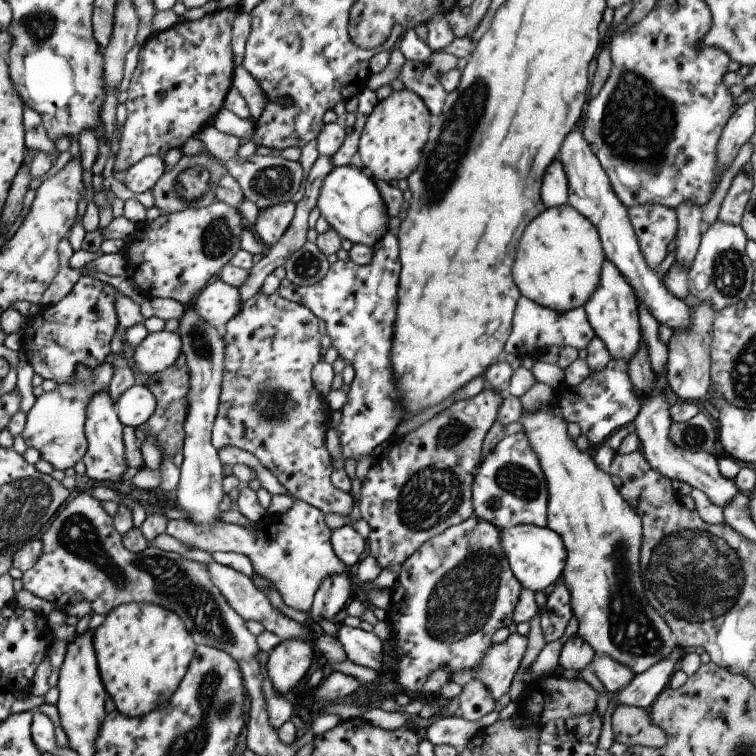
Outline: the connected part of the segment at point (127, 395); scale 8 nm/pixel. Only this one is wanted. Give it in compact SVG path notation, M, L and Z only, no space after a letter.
M135 382L119 396L114 406L123 425L138 429L152 416L157 407L157 400L148 386Z

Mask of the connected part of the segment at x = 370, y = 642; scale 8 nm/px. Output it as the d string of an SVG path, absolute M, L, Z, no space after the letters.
M343 624L337 631L337 637L344 647L347 658L354 664L375 670L376 672L382 671L382 668L384 668L384 660L382 658L385 656L384 641L374 635L372 631L365 631L362 627L355 628Z

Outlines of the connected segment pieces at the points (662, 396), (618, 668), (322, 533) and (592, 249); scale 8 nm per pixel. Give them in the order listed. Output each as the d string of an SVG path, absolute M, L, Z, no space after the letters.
M657 377L657 382L652 392L641 399L641 409L635 418L634 431L639 436L642 450L648 464L666 478L680 480L693 486L694 489L701 490L714 504L724 508L727 502L740 491L734 481L722 476L719 471L717 456L713 452L692 452L678 448L669 439L670 415L669 408L672 406L674 398L670 392L666 378Z
M595 655L588 669L591 669L600 682L613 694L628 686L636 676L628 665L619 663L609 656L599 657Z
M296 499L293 507L282 516L262 518L249 529L223 521L214 527L197 527L196 523L176 518L169 520L165 532L201 551L245 554L250 558L255 574L275 584L284 604L294 610L309 612L315 592L326 577L350 574L350 569L333 553L332 530L326 524L325 514L300 499Z
M568 203L547 207L528 224L518 244L512 278L526 298L563 313L583 307L600 282L604 249L596 227Z

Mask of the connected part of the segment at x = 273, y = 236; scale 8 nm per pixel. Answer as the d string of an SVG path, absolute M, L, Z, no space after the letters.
M290 201L289 203L280 203L262 209L259 211L259 217L255 222L254 230L262 240L273 247L279 242L286 229L290 226L292 217L295 215L295 204Z

